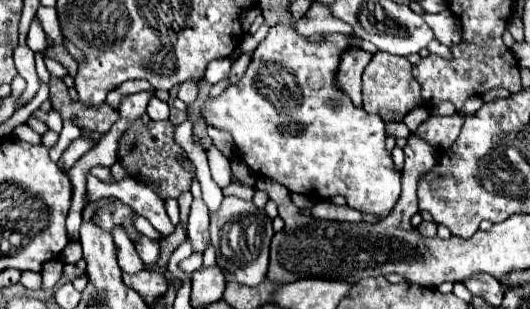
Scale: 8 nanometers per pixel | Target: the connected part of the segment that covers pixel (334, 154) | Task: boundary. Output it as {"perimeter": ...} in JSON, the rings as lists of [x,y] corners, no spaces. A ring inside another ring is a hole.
{"perimeter":[[[292,21],[290,25],[272,27],[268,37],[280,37],[280,41],[264,39],[254,51],[254,59],[240,83],[228,87],[220,97],[206,101],[202,117],[206,123],[232,133],[240,159],[254,175],[278,181],[292,193],[314,195],[314,199],[342,195],[352,209],[384,219],[400,199],[400,173],[394,169],[392,155],[384,145],[384,121],[378,115],[354,107],[334,85],[340,55],[346,51],[346,35],[334,33],[322,43],[308,43],[306,37],[294,31]]]}

